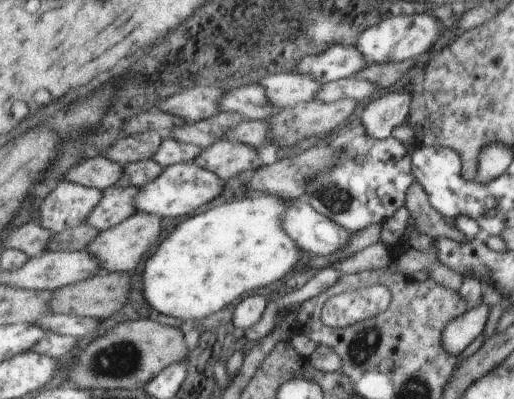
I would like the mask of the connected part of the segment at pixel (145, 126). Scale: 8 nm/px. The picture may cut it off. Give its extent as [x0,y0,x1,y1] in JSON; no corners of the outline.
[123,107,181,136]

